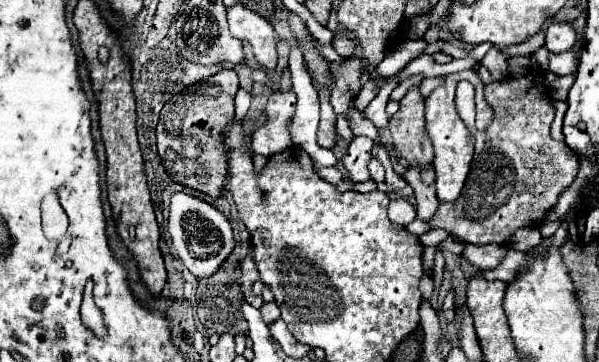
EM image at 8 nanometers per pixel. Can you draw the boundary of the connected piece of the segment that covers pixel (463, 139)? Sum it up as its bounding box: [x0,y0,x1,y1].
[426,70,492,202]

